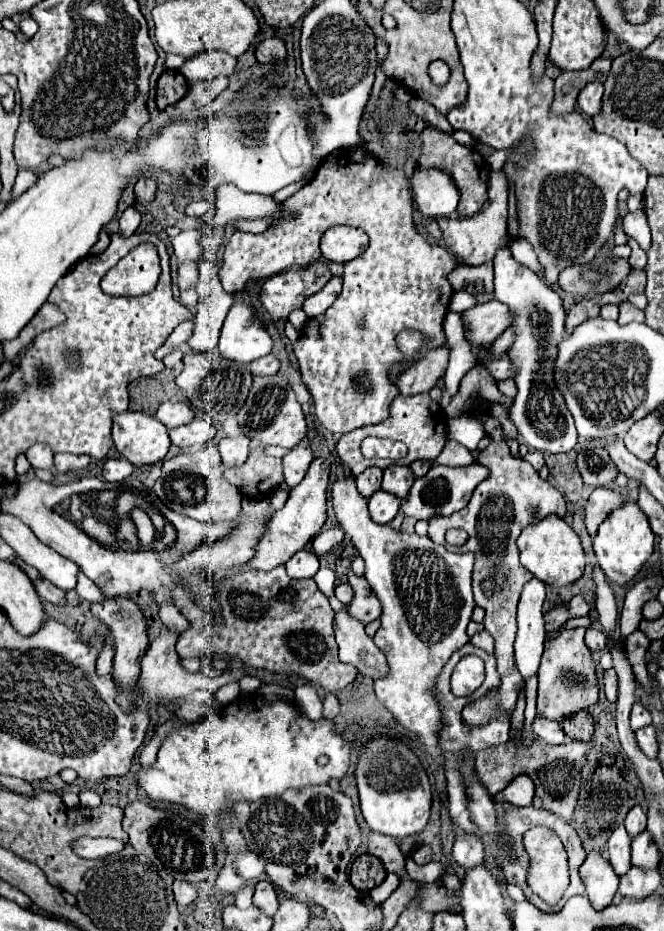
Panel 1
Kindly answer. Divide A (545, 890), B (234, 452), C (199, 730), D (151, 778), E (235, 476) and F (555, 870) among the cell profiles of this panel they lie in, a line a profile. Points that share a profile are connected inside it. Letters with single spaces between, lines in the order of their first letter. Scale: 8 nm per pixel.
A F
B
C D
E

